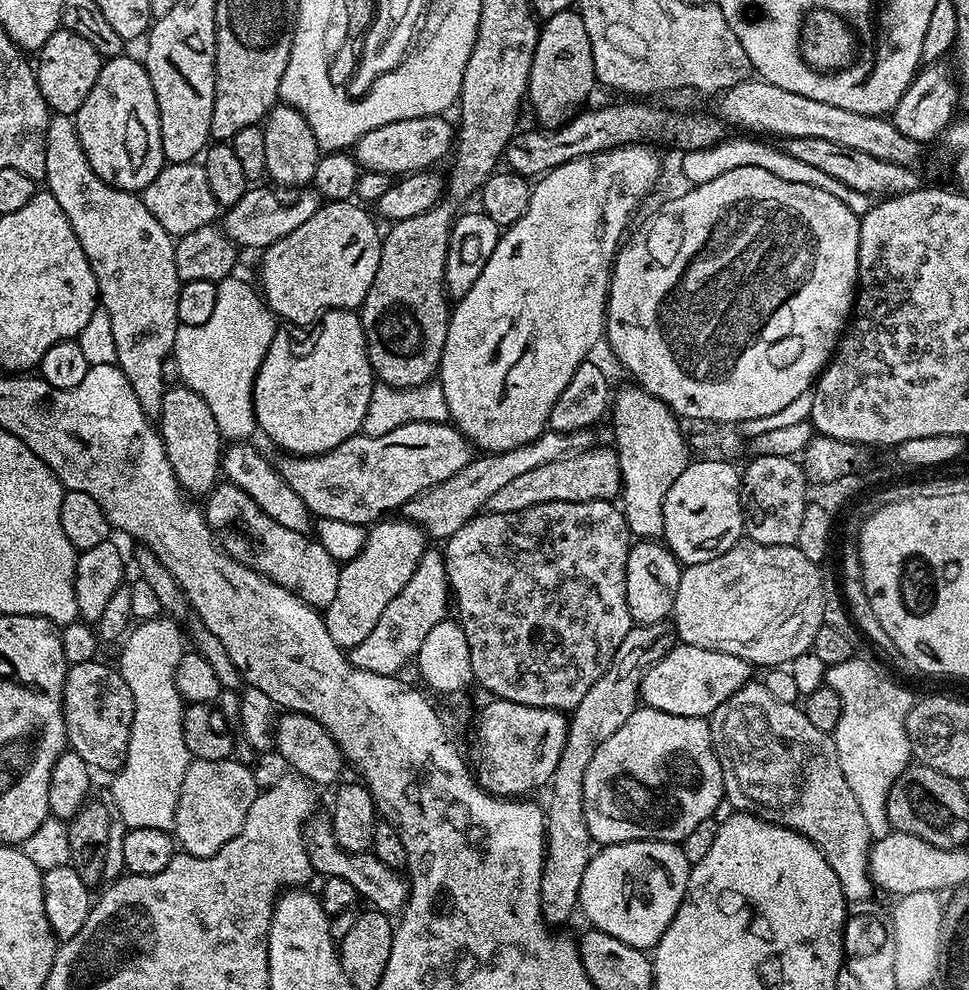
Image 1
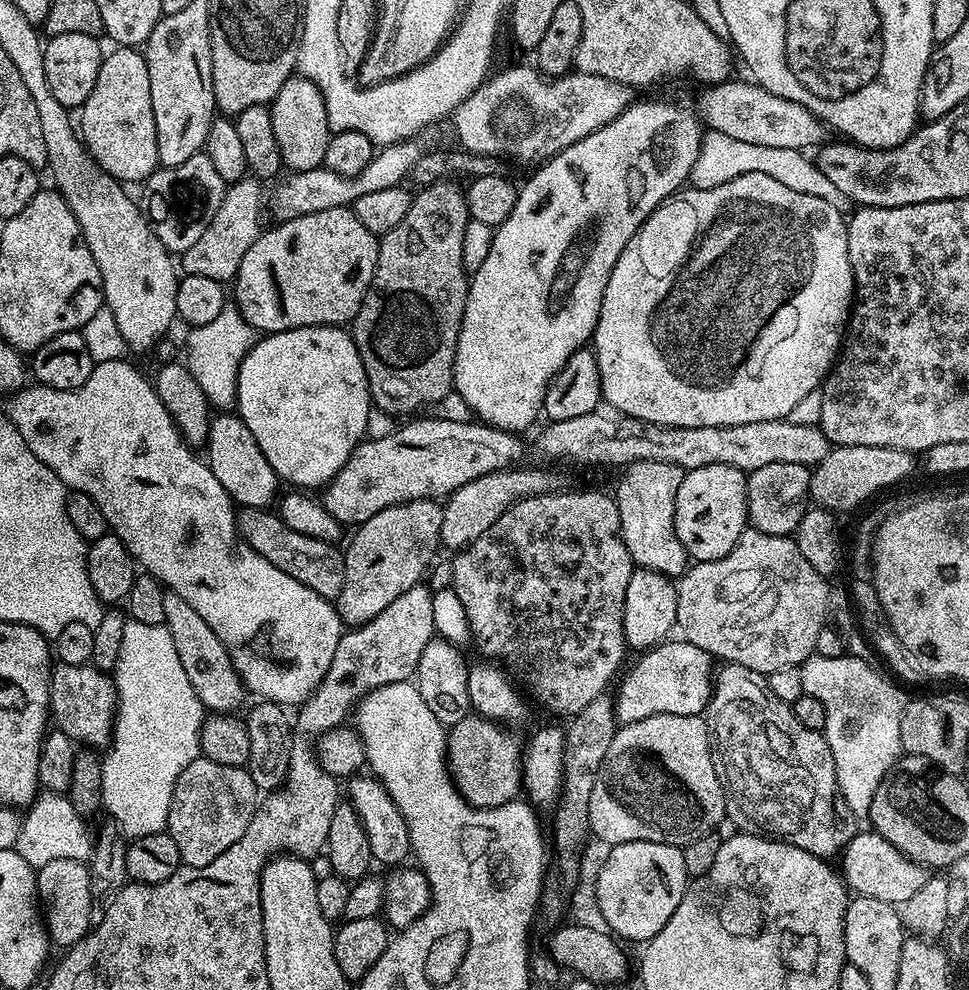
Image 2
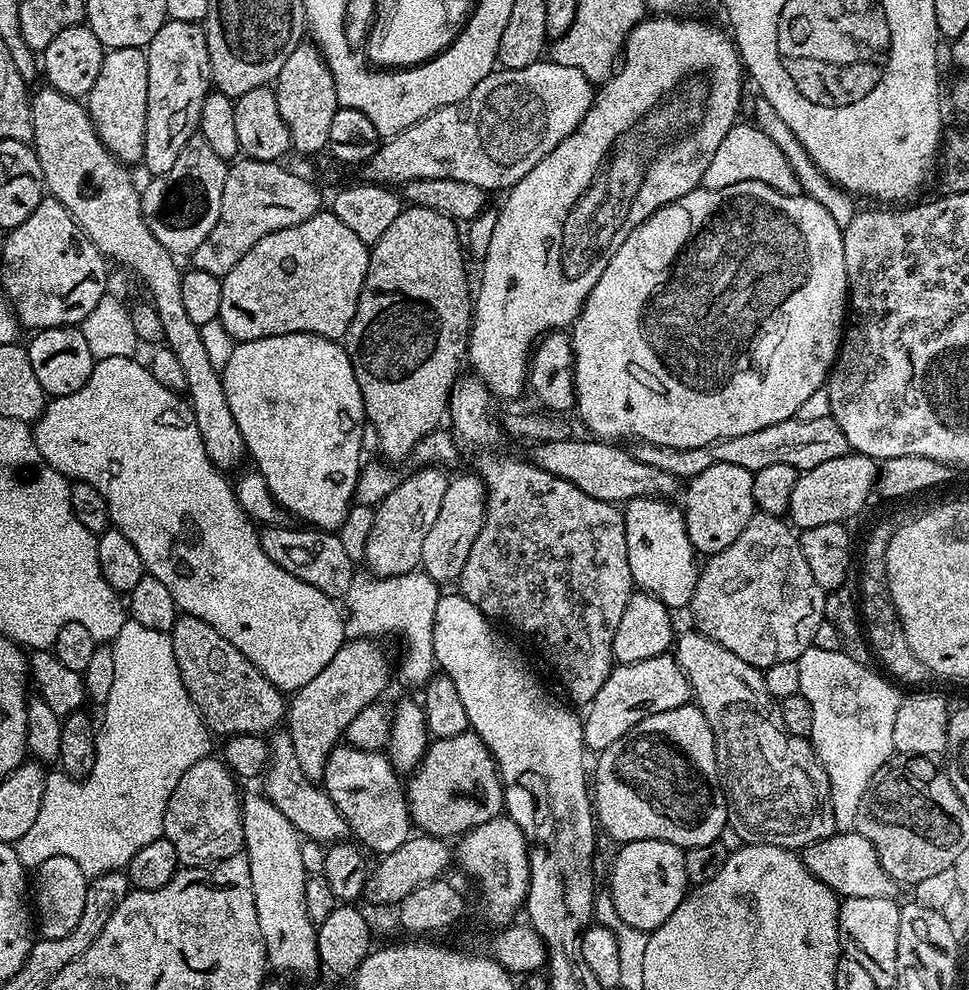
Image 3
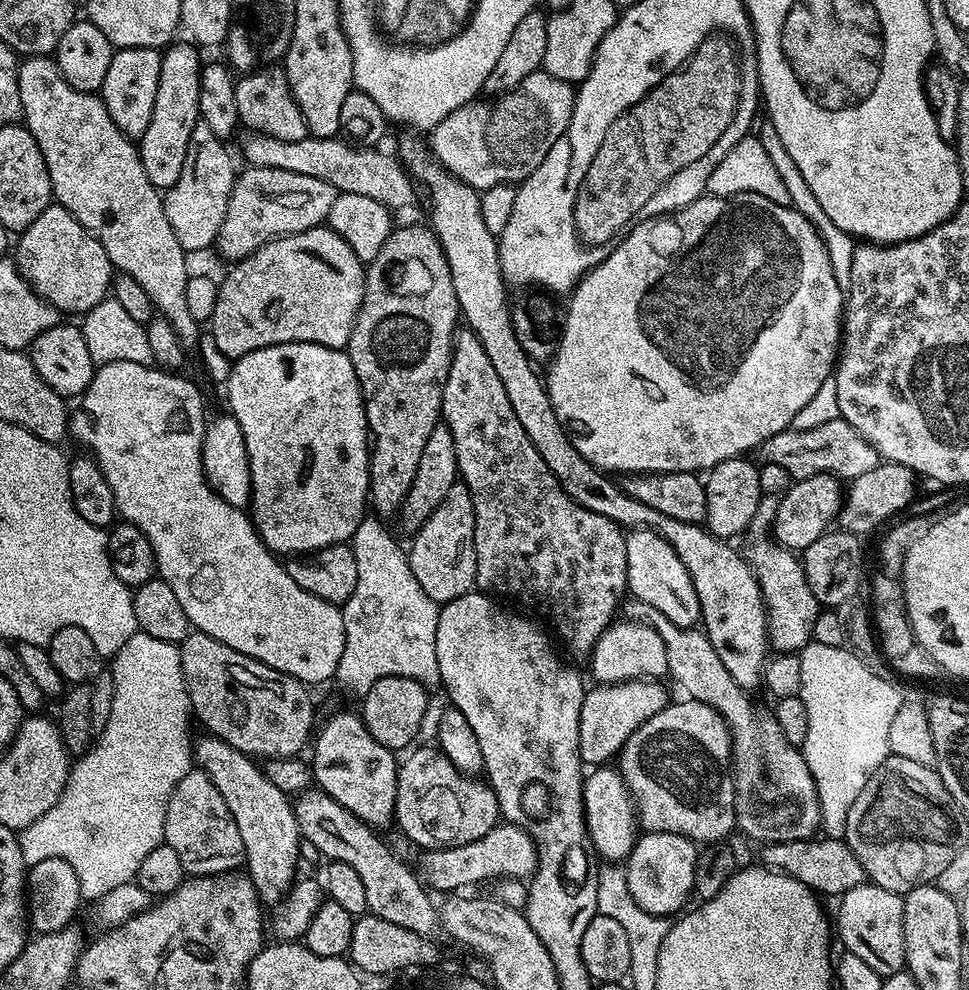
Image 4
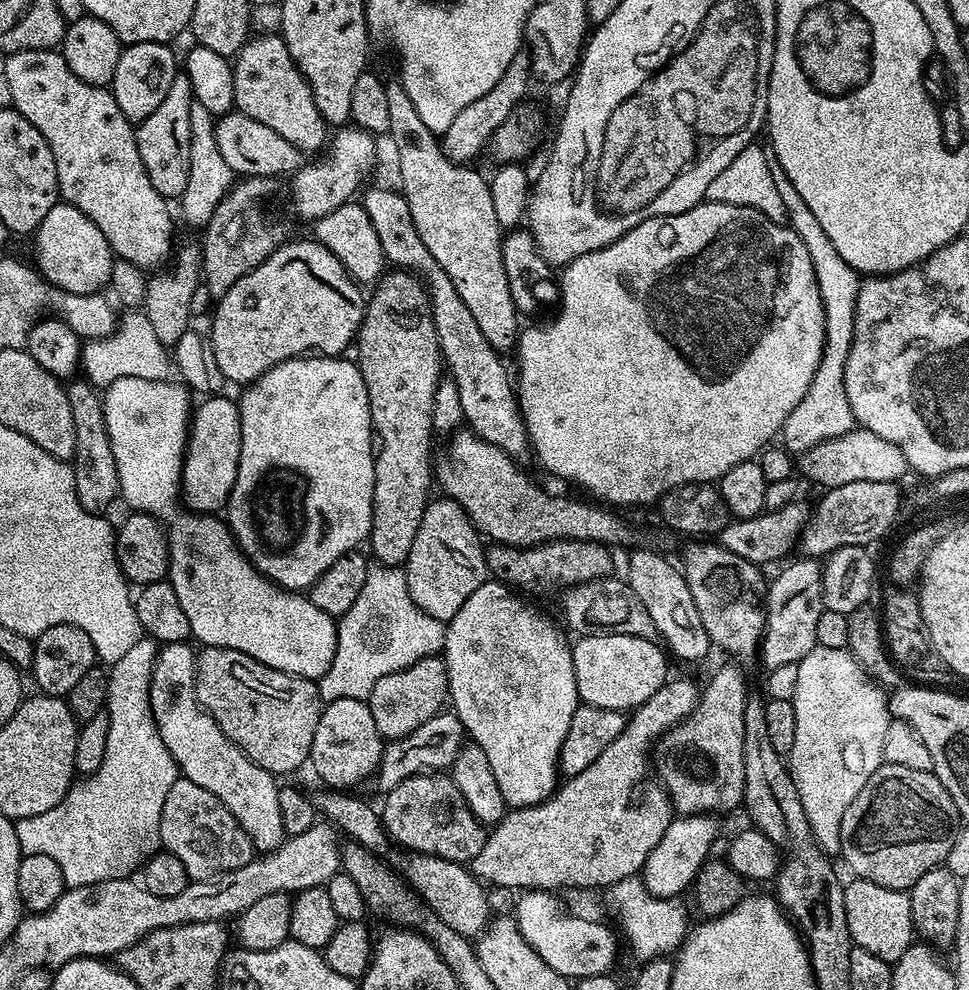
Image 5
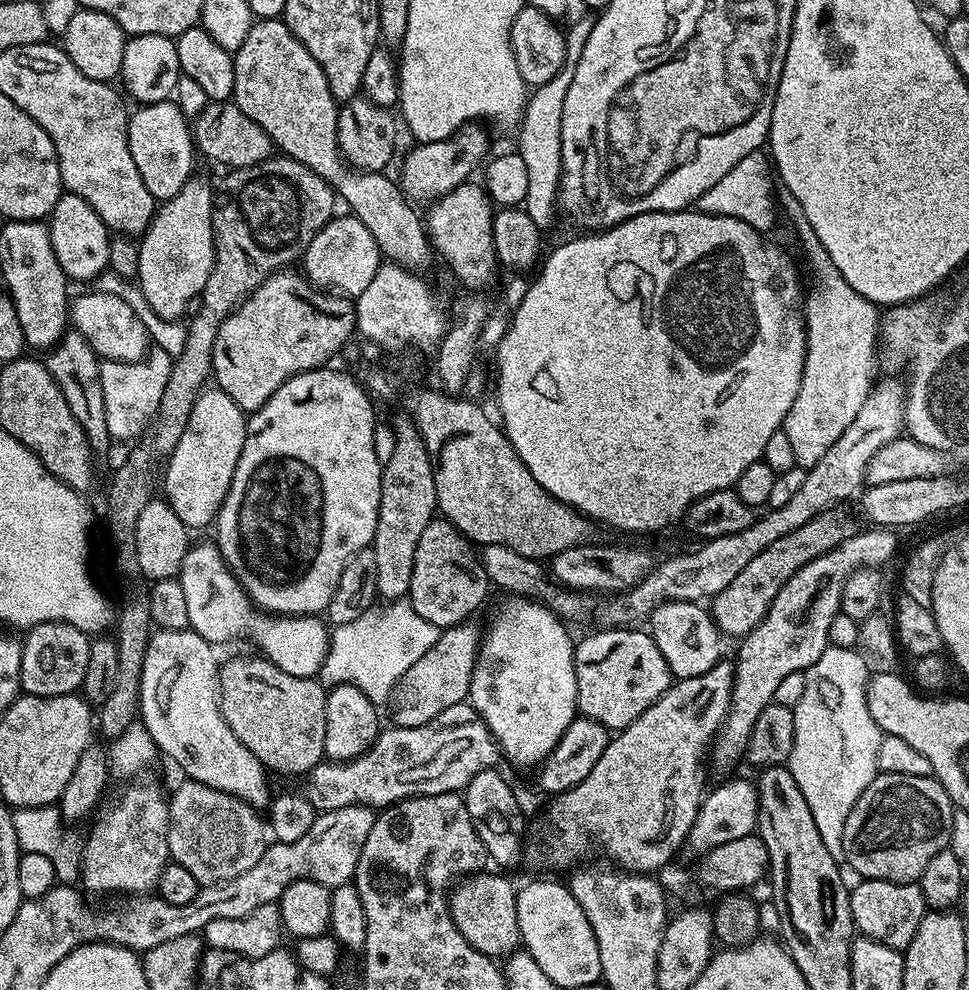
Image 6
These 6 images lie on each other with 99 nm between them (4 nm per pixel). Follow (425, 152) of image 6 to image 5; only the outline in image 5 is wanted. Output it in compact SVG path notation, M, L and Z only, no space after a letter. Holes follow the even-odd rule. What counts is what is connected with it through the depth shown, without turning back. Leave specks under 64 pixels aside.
M521 50L513 57L510 66L506 66L502 78L498 78L498 82L494 82L494 86L490 86L482 98L470 102L470 106L466 106L466 110L461 110L458 118L450 122L448 129L442 133L444 153L457 162L472 162L479 154L480 147L483 144L485 147L492 133L498 130L498 126L502 126L502 122L506 122L506 118L510 118L514 109L527 97L524 95L528 92L528 80L532 79L532 62L528 59L527 51Z

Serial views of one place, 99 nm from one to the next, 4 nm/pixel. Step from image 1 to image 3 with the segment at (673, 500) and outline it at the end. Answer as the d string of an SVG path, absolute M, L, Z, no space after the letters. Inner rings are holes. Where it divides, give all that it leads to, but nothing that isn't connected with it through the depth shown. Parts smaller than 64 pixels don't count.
M715 464L687 481L682 511L688 537L697 553L715 554L726 550L726 546L746 530L746 522L750 522L752 513L757 511L752 497L752 474L742 466Z

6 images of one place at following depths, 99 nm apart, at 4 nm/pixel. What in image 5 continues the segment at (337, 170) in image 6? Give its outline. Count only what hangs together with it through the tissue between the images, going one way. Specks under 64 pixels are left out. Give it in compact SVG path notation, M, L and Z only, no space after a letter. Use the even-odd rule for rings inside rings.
M279 34L255 36L234 57L232 73L235 107L242 114L254 118L254 122L270 126L270 130L286 138L286 142L291 142L301 152L311 154L320 147L321 151L329 139L330 128L324 123L322 114L318 114L314 94L300 72L300 67L296 65L294 58L290 58L284 37ZM367 188L363 189L362 203L366 214L370 214L370 222L374 222L378 242L382 242L385 261L397 269L415 274L427 287L440 355L446 365L447 375L458 388L463 423L513 460L523 461L523 456L530 452L528 431L524 425L524 415L520 412L513 377L508 377L500 361L503 360L501 353L490 346L490 342L486 342L474 314L470 314L458 290L454 290L450 274L438 266L434 254L426 250L426 242L418 238L418 230L414 230L414 218L410 218L410 206L406 206L404 193L399 190L391 192L388 188Z

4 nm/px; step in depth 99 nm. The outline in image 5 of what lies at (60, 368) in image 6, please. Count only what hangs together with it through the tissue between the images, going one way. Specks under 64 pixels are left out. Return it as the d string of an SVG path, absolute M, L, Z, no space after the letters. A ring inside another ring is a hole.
M84 378L73 379L66 391L70 398L70 414L74 414L74 454L70 461L74 488L82 508L99 516L107 513L112 503L117 503L120 494L118 466L114 462L114 452L110 450L110 438L106 434L104 401L101 393Z

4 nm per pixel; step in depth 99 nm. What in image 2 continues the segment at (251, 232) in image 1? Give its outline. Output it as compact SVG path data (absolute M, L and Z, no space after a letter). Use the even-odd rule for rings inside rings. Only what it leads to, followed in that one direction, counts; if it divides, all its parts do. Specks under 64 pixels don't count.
M415 139L399 140L397 144L385 144L373 155L372 161L363 168L362 174L343 176L334 174L334 170L323 166L314 170L302 170L291 173L287 178L281 179L273 192L266 200L269 213L276 215L277 221L298 218L302 214L318 214L318 210L331 208L347 208L362 194L370 194L373 190L386 190L403 185L409 179L411 167L418 162L422 148L416 145ZM284 180L284 181L283 181Z

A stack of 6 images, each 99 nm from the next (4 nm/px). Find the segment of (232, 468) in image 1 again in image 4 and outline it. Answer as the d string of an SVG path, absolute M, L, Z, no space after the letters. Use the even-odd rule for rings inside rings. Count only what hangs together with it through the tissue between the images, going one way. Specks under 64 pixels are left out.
M51 55L21 59L16 77L24 111L22 120L30 134L34 134L34 142L38 142L42 158L46 158L46 170L50 174L55 203L70 210L74 218L78 218L78 222L82 222L82 226L86 226L86 230L94 234L98 242L102 242L102 250L106 250L106 258L110 258L117 273L132 276L134 282L140 283L142 290L150 294L153 309L168 320L170 326L174 326L174 334L178 334L185 349L195 349L202 335L202 324L190 318L190 309L186 307L189 257L178 238L174 238L170 222L166 222L161 193L152 185L150 178L146 178L137 145L126 134L122 134L118 126L114 126L114 120L110 118L99 95L74 90L74 86L62 78L62 70L58 70Z

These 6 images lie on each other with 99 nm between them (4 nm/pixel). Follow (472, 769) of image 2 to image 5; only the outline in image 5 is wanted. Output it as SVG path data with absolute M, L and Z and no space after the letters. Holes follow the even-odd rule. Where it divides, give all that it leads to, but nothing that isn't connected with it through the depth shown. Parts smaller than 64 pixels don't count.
M424 772L421 776L411 776L398 782L383 799L384 828L399 847L461 862L470 862L478 850L482 850L486 839L485 825L474 818L451 775Z

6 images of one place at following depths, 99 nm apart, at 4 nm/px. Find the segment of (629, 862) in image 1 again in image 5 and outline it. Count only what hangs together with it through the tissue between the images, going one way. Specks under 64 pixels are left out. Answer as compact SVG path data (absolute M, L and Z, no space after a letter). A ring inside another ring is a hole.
M712 814L702 816L677 815L666 826L666 834L662 834L658 846L650 850L650 858L646 858L642 873L645 886L653 896L679 897L693 887L693 881L700 872L705 861L713 855L712 843L720 832L717 817Z

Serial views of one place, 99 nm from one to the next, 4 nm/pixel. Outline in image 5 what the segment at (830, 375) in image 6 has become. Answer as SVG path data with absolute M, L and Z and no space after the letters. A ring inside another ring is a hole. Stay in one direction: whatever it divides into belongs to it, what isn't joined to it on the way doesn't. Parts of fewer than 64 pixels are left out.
M770 146L764 148L764 153L766 163L770 166L770 175L774 177L778 191L782 193L782 202L786 202L787 223L796 231L798 238L806 242L806 250L810 250L810 262L814 262L814 274L824 307L824 350L818 370L815 371L814 382L801 402L790 412L780 431L781 439L784 438L783 447L789 453L803 454L830 438L840 437L851 431L855 425L853 411L850 410L850 402L846 396L845 364L854 338L854 310L858 302L861 277L842 258L842 254L838 254L834 242L826 238L826 230L822 230L822 225L818 223L818 218L814 218L810 206L806 206L802 194L794 190L794 182L790 182L786 170L782 170L778 154L774 154Z

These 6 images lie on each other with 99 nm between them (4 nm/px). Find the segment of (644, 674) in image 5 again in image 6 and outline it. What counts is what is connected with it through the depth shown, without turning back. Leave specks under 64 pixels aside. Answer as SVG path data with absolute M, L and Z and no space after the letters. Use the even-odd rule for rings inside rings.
M632 628L596 630L593 636L575 645L576 706L581 716L597 720L603 728L619 730L630 726L673 683L662 650L652 641L647 631Z

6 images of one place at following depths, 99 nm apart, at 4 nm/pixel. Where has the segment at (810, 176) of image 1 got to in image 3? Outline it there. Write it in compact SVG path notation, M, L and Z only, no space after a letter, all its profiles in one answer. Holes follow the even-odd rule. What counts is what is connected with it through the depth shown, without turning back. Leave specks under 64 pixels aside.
M737 122L726 138L722 138L714 158L710 158L702 184L705 188L725 188L747 180L766 182L766 186L774 186L774 190L787 196L799 196L802 192L794 170L790 170L786 154L782 154L782 150L778 150L778 146L774 146L774 142L770 142L770 138L755 123Z

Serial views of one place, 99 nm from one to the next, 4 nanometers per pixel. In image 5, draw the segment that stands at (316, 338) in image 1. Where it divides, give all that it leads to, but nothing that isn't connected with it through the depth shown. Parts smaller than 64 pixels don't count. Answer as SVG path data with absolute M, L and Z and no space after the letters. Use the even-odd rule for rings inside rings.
M296 356L293 360L282 362L266 370L259 379L243 389L244 397L239 397L240 430L238 433L238 459L236 462L236 481L228 499L226 523L232 530L232 536L245 556L267 580L272 580L279 588L290 592L303 593L312 587L338 558L347 552L359 549L360 543L369 539L372 531L372 499L374 498L374 429L370 418L370 402L366 394L366 382L360 373L359 363L340 356Z

